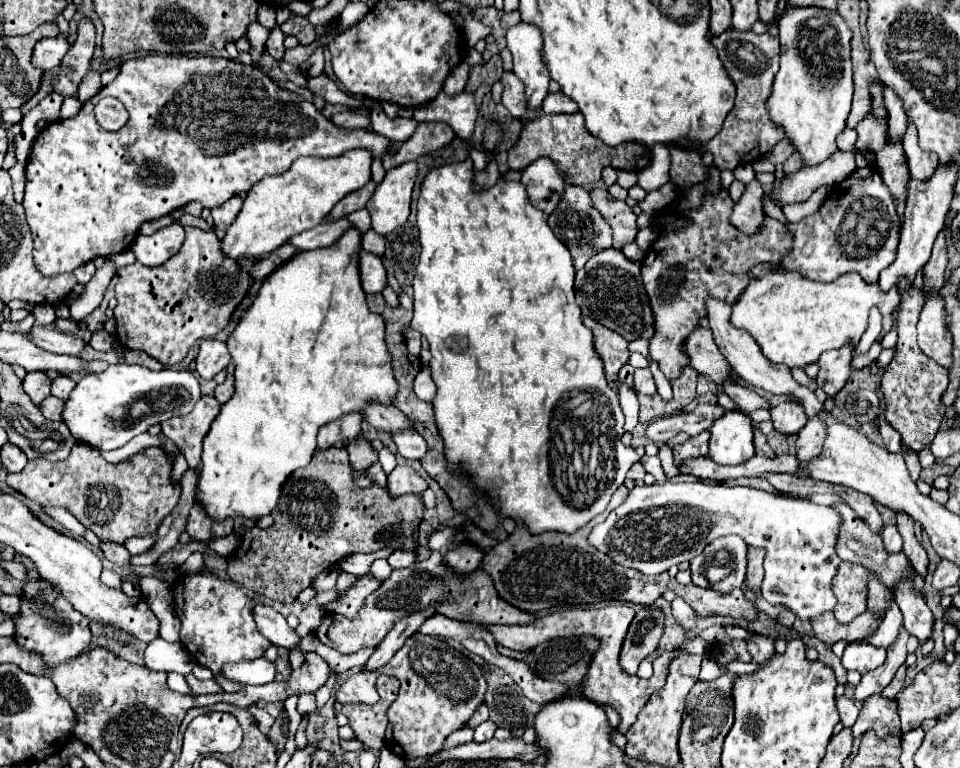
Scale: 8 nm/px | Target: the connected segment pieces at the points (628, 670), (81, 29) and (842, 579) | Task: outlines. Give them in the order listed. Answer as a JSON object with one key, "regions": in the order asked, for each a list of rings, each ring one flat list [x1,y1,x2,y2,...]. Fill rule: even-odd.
{"regions":[[[643,608,635,614,629,632,623,640,619,666,625,674,637,674,639,662,645,660,659,644,663,634,663,612,657,608]],[[81,18,77,24,77,38,61,62,61,74,53,82,53,90,63,96,75,96,81,78,89,72,95,50,95,26,89,18]],[[841,562,841,568,833,578,833,592,837,596,835,616,839,622,849,624,867,610,867,582,869,574,865,568,855,568,855,564]]]}

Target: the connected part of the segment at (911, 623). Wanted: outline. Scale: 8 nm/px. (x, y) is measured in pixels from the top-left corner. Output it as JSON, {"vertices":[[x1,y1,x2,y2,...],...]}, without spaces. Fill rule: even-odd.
{"vertices":[[899,584,895,592,895,602,903,612,905,630,917,640,927,640,933,634,933,612,925,604,917,592,913,592,913,584]]}

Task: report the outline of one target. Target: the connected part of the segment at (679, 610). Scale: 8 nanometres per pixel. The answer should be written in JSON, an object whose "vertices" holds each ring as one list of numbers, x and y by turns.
{"vertices":[[675,598,673,600,673,616,685,626,685,628,695,628,695,620,697,620,697,614,693,612,693,608,689,608,689,604,685,604,683,598]]}

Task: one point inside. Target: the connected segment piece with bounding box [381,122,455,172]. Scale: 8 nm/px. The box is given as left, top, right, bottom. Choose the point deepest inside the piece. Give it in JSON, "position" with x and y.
{"position":[430,136]}

